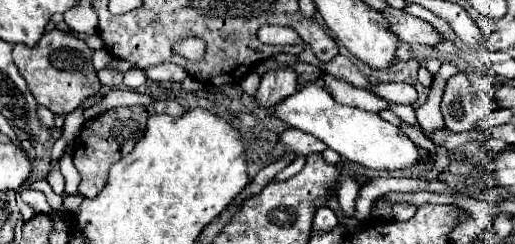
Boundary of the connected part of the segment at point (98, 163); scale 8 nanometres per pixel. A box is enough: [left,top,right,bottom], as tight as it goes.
[73,101,185,197]

